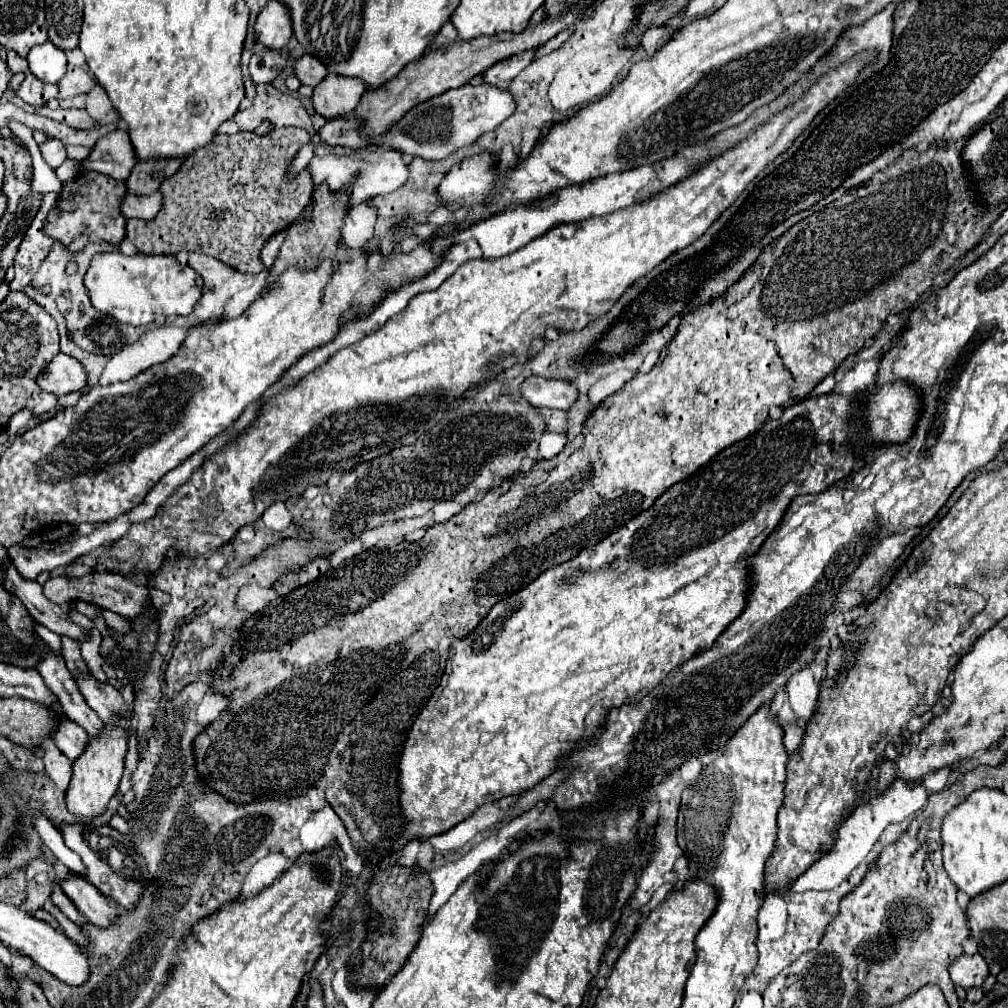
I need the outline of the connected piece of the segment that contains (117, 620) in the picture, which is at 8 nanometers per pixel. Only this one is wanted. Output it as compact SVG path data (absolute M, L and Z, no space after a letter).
M100 609L101 615L104 616L105 622L108 624L111 629L118 632L119 634L126 634L131 630L130 620L113 613L112 611L106 609Z

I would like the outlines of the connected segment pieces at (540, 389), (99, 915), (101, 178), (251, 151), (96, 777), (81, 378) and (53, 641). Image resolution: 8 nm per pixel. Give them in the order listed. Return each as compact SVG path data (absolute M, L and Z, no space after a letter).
M529 377L523 383L521 391L523 391L523 397L537 409L551 407L551 409L567 411L579 397L579 389L573 383L543 379L543 377Z
M71 875L67 881L61 881L61 887L89 923L99 925L101 929L115 923L115 905L109 905L109 899L103 897L89 881Z
M83 171L81 177L75 177L67 183L63 183L63 193L57 199L57 207L63 209L61 215L55 215L55 211L49 213L45 223L45 233L59 239L61 243L69 245L77 235L85 233L89 237L95 237L95 241L107 241L113 245L119 245L125 237L125 217L121 215L121 195L125 193L125 181L115 181L103 173L95 171Z
M299 127L273 129L265 137L243 131L235 135L215 135L211 145L191 153L179 171L161 183L165 207L153 221L147 223L141 219L127 219L127 239L133 241L141 253L175 255L185 249L211 255L239 273L257 275L263 269L259 249L273 233L287 229L309 205L307 199L311 197L313 187L309 173L301 171L295 179L287 177L289 161L305 143L309 143L309 139L311 135Z
M107 725L101 737L91 739L85 753L73 763L73 777L67 789L67 797L65 797L65 803L71 815L81 817L81 819L93 819L93 817L99 817L107 809L123 777L125 755L127 755L127 735L123 733L123 729L115 725Z
M59 353L53 357L47 369L39 375L37 383L43 387L43 391L53 393L57 397L69 395L75 391L83 393L87 389L87 373L77 359L65 353Z
M34 620L34 627L36 633L50 646L52 651L62 656L61 653L61 637L57 635L56 633L53 633L46 627L43 627L40 623L37 623L37 621Z

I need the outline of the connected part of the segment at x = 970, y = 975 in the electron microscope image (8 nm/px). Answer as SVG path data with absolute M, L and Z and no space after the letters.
M961 955L949 965L949 975L955 985L961 985L963 989L981 987L983 981L989 975L985 959L977 955Z

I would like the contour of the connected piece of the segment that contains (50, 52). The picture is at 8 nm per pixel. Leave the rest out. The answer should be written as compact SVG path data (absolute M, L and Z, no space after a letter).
M51 41L37 45L31 49L31 53L27 55L27 63L29 63L29 71L45 83L59 83L61 77L67 71L67 59L65 53L55 47Z

